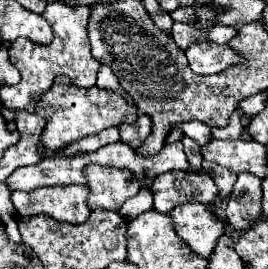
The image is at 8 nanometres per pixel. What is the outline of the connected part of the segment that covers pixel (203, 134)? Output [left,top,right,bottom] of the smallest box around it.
[174,120,212,146]

